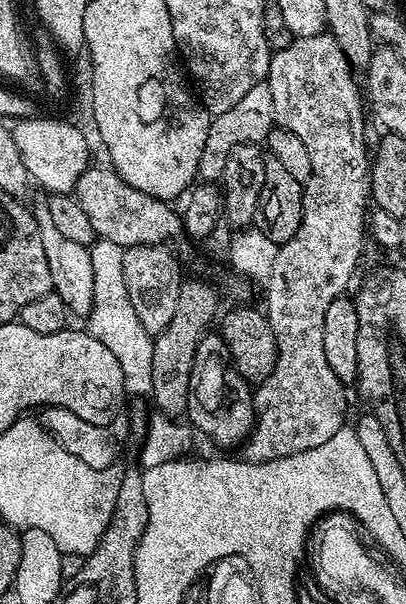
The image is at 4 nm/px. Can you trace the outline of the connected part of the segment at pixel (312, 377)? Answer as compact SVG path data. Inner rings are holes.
M327 31L312 37L294 38L289 47L274 50L271 54L265 83L273 94L275 123L280 129L293 131L293 135L309 147L311 180L303 190L301 227L297 227L293 239L278 246L271 276L265 285L265 312L269 327L273 327L273 339L277 339L279 354L271 374L258 382L254 390L255 426L241 449L242 456L257 465L309 451L309 447L321 447L321 443L333 439L333 435L345 425L347 393L343 389L346 388L344 382L333 375L333 367L329 367L325 359L325 311L333 299L348 292L347 284L363 253L363 228L366 230L369 225L369 157L367 161L367 137L363 134L365 97L354 75L353 66L345 59L345 51L341 51L337 39Z

